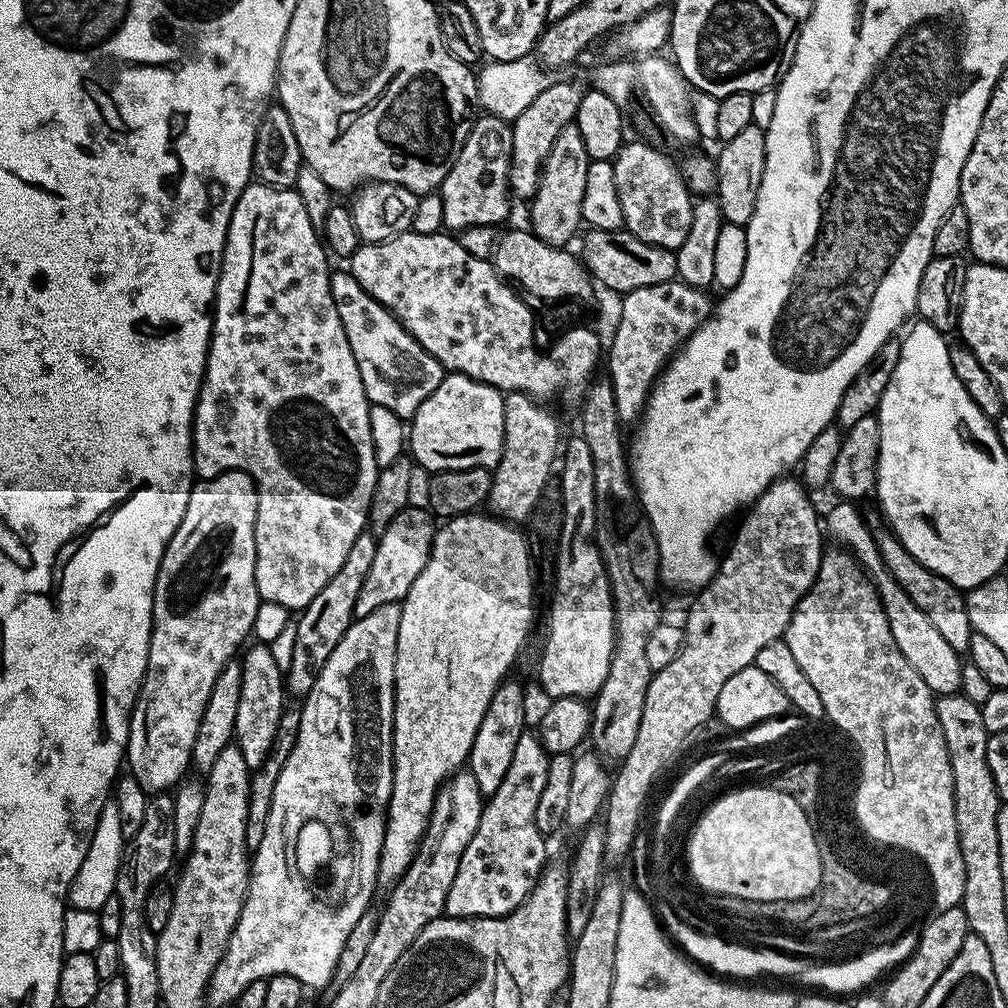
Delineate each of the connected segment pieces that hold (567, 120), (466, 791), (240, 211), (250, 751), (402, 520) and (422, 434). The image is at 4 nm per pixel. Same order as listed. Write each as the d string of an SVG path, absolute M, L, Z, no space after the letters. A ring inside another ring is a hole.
M568 80L549 83L547 88L518 114L518 118L511 121L513 132L513 152L509 164L508 186L513 197L524 202L531 201L536 194L536 187L540 181L540 172L544 169L546 158L554 146L554 138L558 138L562 126L573 123L576 111L584 97L585 89L571 84Z
M467 770L455 773L441 785L431 810L431 818L428 819L427 830L417 847L416 857L403 878L389 891L390 896L383 912L381 910L379 913L374 936L347 975L349 984L356 984L356 980L360 980L360 984L366 984L378 996L383 979L398 962L398 958L408 951L428 922L443 915L446 896L458 872L458 862L478 828L483 805L484 797L471 772ZM362 968L368 972L362 974Z
M259 182L249 183L246 190L238 198L238 202L232 211L230 226L228 227L228 237L224 243L224 257L220 267L220 277L216 287L216 299L214 301L214 311L212 312L212 341L208 347L208 369L204 371L204 380L200 384L200 393L196 399L196 413L192 415L192 467L197 477L212 480L215 476L220 476L223 472L244 472L256 481L256 495L260 497L260 504L256 508L256 521L254 522L254 546L256 547L256 561L254 562L254 578L258 586L258 594L261 601L269 600L278 606L286 606L290 610L303 610L310 602L314 602L314 594L338 574L338 569L342 567L342 562L346 562L346 554L350 554L350 546L354 546L354 538L365 531L368 524L368 507L374 494L376 485L377 466L374 458L374 442L370 438L370 405L366 398L366 390L362 386L362 374L358 374L358 362L354 362L354 350L350 350L350 342L346 342L346 330L342 330L342 318L334 306L332 297L332 272L328 268L329 253L322 243L318 230L310 222L310 214L306 214L306 206L302 206L302 198L291 188L272 188L268 184Z
M259 642L253 643L248 653L243 653L242 694L238 698L238 718L236 719L236 734L234 743L242 750L242 758L246 758L246 766L250 770L259 770L270 750L274 746L274 738L278 734L278 726L282 714L286 711L286 676L274 662L271 647Z
M412 507L405 508L402 514L398 514L398 518L394 518L394 522L390 522L388 527L379 533L374 566L370 566L370 574L366 574L362 590L358 590L358 602L354 602L354 617L369 615L384 603L403 601L410 586L414 586L414 578L418 578L418 574L422 574L422 566L426 566L433 535L433 517L425 509Z
M453 372L418 406L406 432L411 459L427 472L495 469L504 449L504 397L494 386Z

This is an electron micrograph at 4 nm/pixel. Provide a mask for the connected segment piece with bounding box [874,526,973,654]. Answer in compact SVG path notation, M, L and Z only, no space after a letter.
M877 527L874 535L878 554L882 554L886 570L896 579L898 586L902 586L906 594L910 594L910 602L914 602L914 606L918 606L918 610L922 610L922 614L930 618L931 624L938 629L938 634L942 634L942 638L949 646L954 646L954 650L958 653L967 653L973 630L965 593L955 588L946 578L926 570L926 566L922 566L922 562L918 562L918 558L914 558L914 554L910 554L906 546L902 546L902 542L894 535L891 528Z

